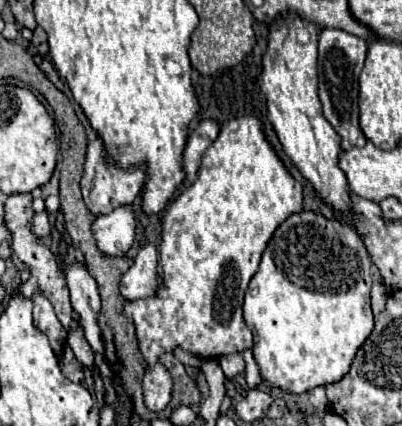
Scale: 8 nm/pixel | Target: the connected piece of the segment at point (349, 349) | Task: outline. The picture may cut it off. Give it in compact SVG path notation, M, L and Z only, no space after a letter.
M312 210L286 218L268 242L258 272L252 276L244 296L244 320L254 334L252 352L262 378L282 392L294 394L304 394L316 386L340 380L374 328L370 288L372 260L362 238L350 226Z

